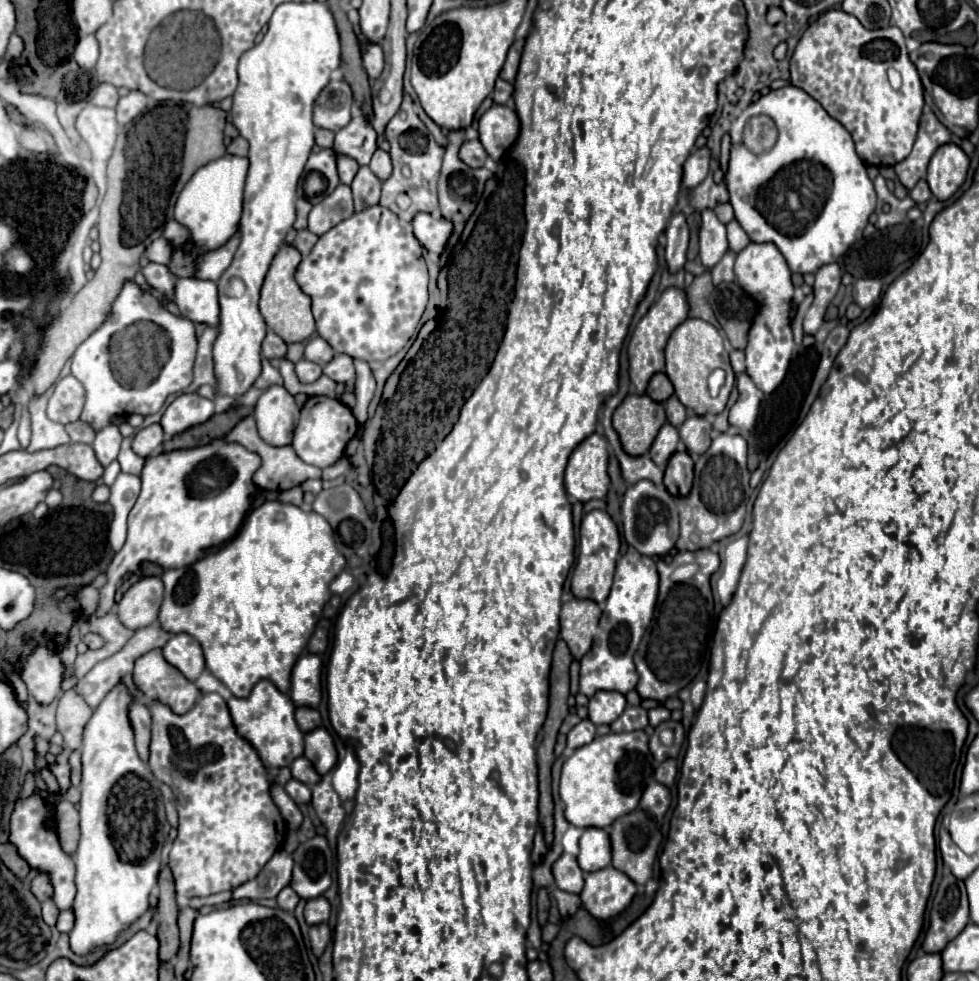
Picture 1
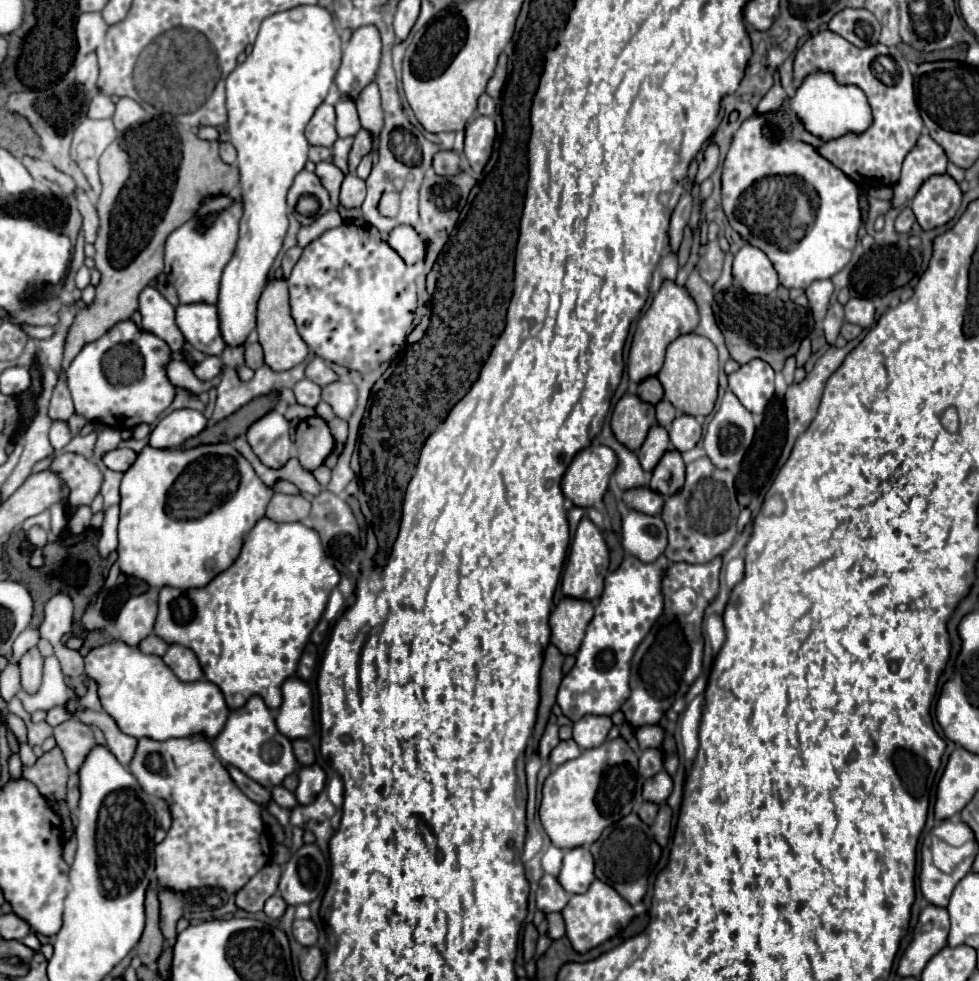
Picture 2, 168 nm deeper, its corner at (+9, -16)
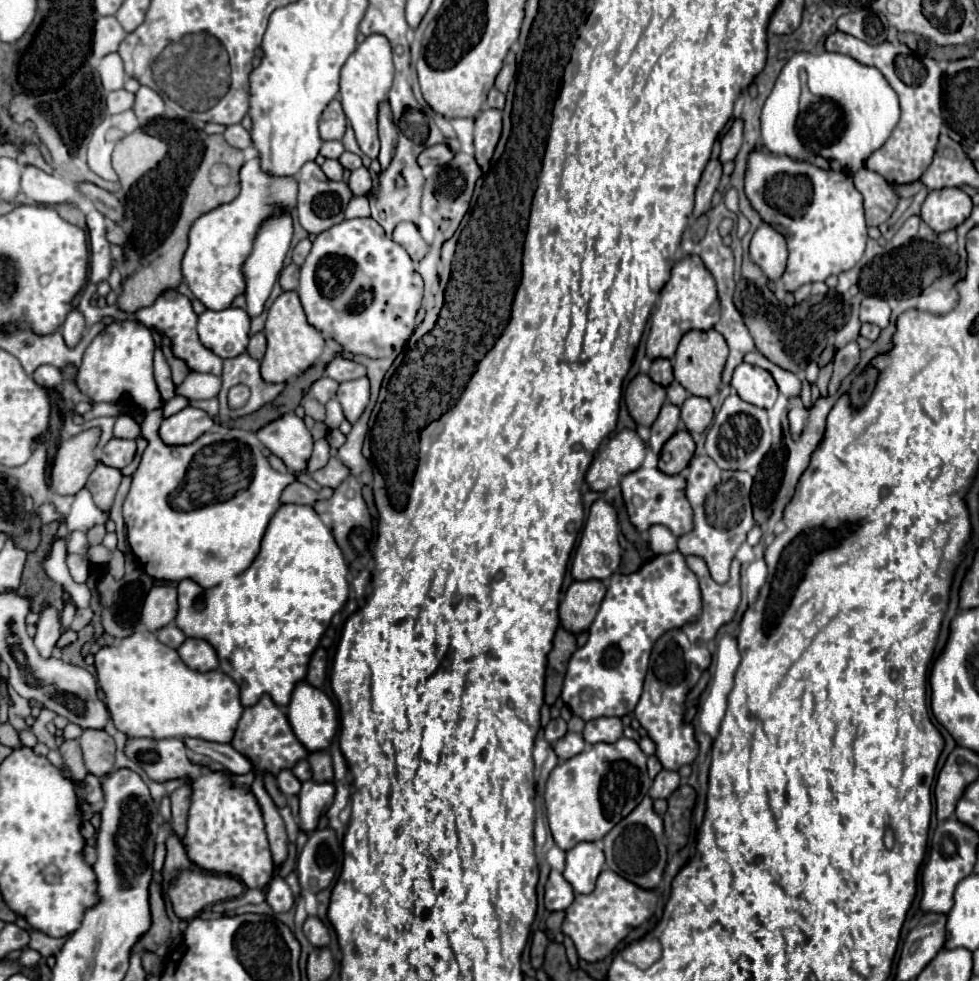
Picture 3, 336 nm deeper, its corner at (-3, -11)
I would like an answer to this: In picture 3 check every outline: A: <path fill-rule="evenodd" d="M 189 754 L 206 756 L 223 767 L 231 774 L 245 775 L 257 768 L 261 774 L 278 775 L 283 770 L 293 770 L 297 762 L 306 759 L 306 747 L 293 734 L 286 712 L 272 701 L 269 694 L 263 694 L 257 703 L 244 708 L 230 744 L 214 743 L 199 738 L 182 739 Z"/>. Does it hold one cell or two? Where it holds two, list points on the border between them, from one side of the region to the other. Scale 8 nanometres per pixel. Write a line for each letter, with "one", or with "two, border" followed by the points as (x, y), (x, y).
A: two, border (230, 743), (243, 754), (254, 767)

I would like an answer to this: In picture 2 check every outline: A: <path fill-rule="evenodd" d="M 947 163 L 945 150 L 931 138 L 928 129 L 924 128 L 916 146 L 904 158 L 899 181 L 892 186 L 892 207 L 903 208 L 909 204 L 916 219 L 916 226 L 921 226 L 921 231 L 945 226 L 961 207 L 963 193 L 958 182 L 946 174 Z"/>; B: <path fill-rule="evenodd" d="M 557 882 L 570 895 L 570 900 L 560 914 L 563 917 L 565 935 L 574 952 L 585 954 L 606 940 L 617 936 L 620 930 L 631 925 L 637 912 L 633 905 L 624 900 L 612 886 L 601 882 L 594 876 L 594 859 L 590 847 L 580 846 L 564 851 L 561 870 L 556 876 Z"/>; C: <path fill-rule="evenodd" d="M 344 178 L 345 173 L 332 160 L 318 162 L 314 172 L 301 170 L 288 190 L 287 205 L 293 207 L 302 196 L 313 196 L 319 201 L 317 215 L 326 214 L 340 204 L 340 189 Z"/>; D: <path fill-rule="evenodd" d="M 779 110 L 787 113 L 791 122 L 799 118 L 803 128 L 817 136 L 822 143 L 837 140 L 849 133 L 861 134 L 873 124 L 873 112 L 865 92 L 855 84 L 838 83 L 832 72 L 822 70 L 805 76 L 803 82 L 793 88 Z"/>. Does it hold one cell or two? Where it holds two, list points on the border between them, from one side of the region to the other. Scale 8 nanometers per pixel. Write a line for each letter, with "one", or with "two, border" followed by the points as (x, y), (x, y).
A: two, border (945, 173), (931, 175), (918, 188), (909, 203)
B: two, border (595, 878), (586, 891), (570, 895)
C: two, border (314, 172), (320, 183), (328, 191), (329, 199), (335, 207)
D: one

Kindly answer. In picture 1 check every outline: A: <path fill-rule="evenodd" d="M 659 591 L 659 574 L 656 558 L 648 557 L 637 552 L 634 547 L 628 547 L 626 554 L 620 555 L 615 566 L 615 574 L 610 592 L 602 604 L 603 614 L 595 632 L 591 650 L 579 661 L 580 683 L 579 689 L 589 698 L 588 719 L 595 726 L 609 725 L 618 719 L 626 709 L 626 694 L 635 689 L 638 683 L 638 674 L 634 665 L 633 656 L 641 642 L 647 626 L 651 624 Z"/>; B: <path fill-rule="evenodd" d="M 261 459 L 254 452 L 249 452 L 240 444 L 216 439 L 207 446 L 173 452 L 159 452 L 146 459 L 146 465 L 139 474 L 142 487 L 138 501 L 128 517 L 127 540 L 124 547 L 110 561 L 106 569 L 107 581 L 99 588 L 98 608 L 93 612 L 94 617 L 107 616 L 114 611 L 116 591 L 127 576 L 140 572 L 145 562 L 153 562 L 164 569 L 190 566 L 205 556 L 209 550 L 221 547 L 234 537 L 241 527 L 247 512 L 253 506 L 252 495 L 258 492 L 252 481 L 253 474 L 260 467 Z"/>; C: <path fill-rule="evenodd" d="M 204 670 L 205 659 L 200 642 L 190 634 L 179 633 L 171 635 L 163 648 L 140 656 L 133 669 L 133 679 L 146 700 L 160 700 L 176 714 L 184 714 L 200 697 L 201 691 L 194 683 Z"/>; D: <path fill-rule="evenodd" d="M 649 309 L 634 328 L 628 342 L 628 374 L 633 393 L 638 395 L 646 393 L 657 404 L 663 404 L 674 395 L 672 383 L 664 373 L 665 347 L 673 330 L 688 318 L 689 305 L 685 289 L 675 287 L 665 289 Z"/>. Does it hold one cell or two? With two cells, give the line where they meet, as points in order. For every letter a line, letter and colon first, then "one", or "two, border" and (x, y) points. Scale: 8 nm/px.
A: two, border (625, 694), (620, 691), (606, 689), (596, 691), (589, 698)
B: one
C: two, border (161, 648), (163, 657), (193, 683)
D: two, border (663, 371), (658, 371), (649, 380), (645, 392)

